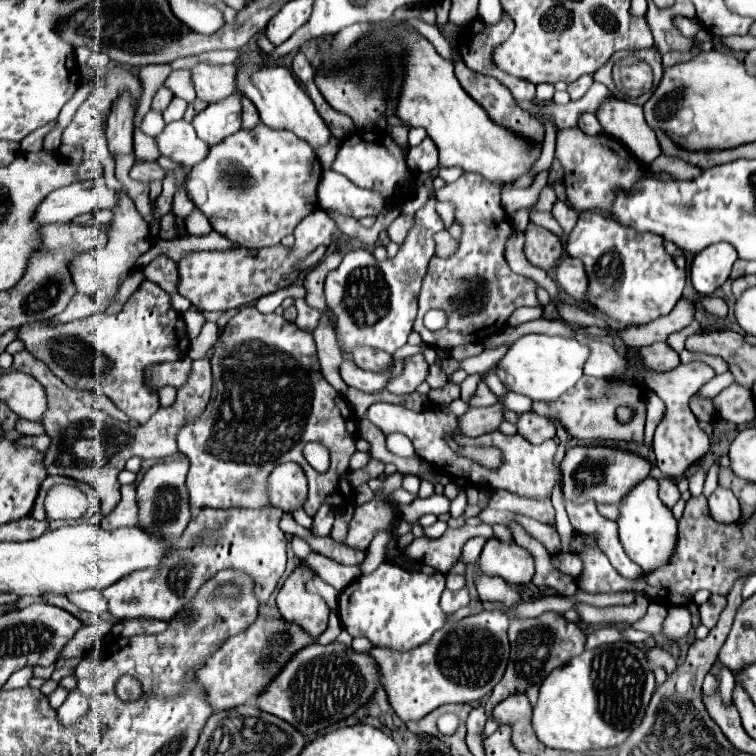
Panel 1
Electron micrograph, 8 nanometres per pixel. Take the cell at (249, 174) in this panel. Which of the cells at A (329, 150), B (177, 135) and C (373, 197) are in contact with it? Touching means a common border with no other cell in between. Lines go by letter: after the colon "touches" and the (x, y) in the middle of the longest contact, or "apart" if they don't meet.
A: touches (318, 159)
B: touches (202, 161)
C: touches (316, 188)

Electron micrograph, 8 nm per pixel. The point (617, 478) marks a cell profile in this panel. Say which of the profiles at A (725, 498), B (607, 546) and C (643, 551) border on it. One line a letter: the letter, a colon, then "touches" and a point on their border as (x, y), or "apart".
A: apart
B: touches (579, 502)
C: touches (631, 488)

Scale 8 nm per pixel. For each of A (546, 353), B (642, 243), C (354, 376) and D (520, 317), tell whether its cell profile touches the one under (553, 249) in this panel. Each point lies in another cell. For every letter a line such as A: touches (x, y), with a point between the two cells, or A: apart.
A: apart
B: touches (563, 245)
C: apart
D: apart

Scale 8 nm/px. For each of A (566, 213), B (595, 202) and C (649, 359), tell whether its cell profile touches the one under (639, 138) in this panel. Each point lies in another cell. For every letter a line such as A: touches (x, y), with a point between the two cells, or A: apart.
A: apart
B: touches (626, 147)
C: apart

